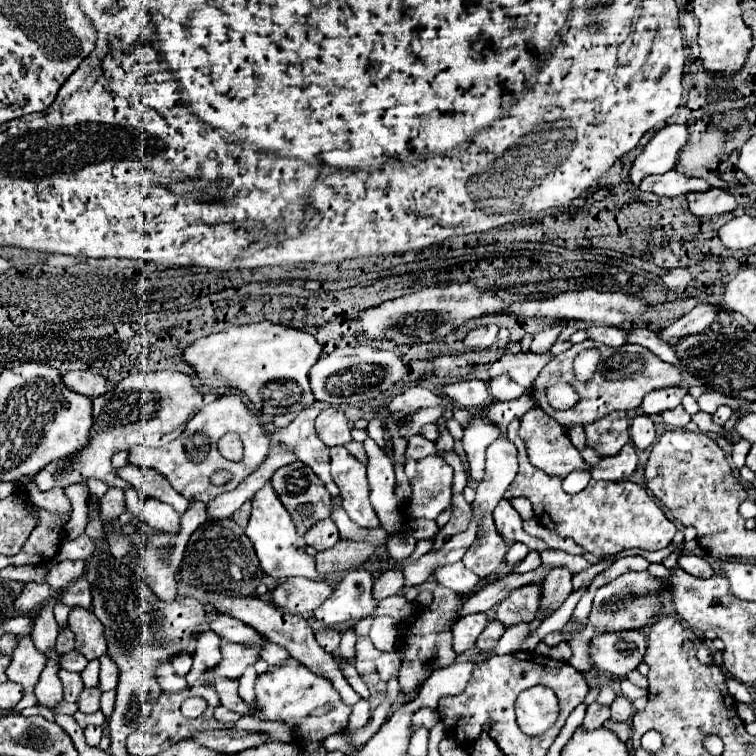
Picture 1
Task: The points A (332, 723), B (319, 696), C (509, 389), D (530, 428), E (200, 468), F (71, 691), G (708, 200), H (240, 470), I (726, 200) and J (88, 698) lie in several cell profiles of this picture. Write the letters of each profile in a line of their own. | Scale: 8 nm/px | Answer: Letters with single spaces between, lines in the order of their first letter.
A B
C
D
E H
F
G I
J

